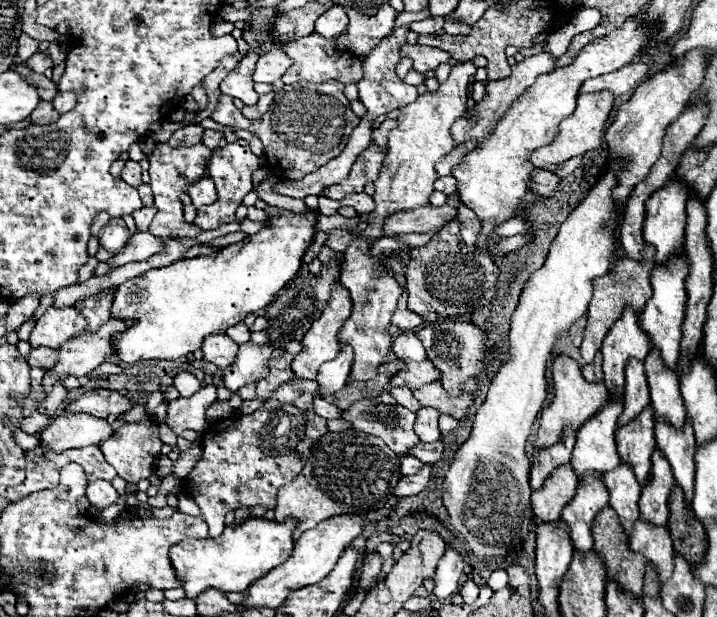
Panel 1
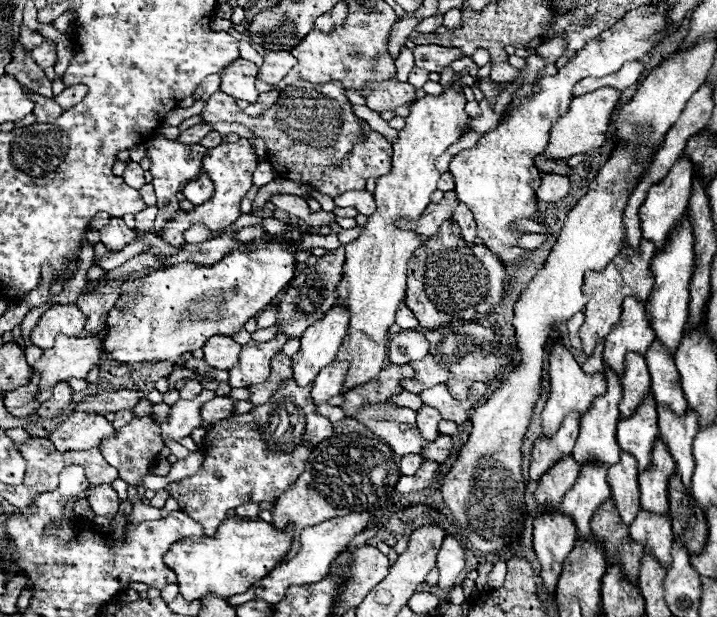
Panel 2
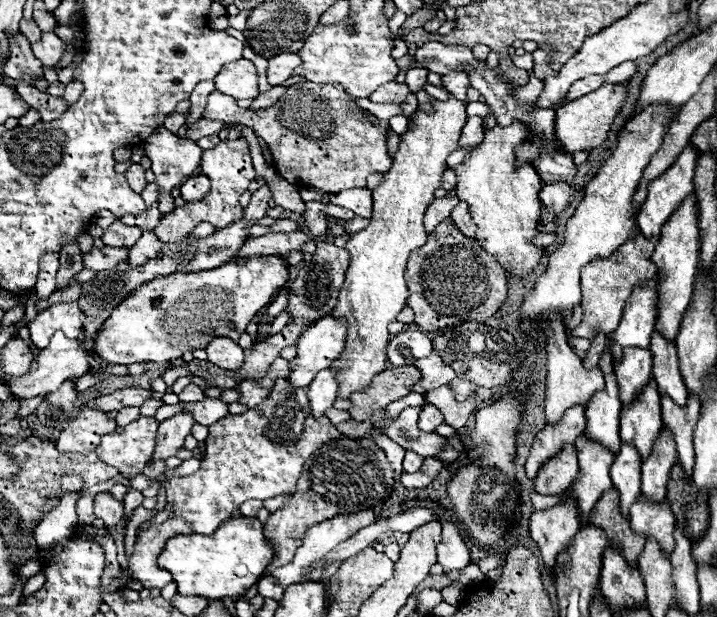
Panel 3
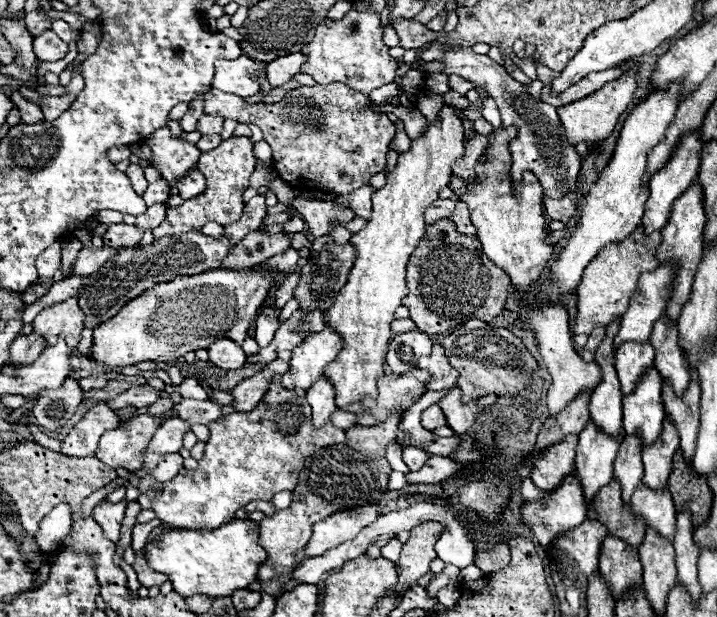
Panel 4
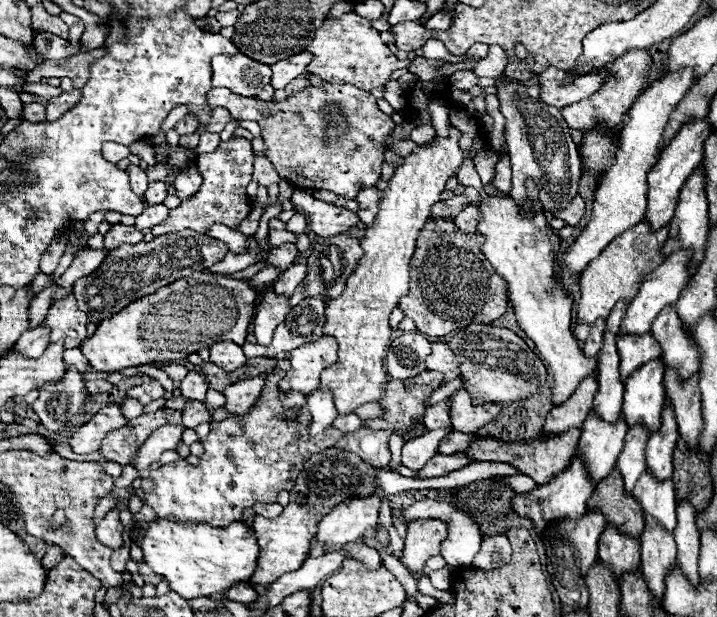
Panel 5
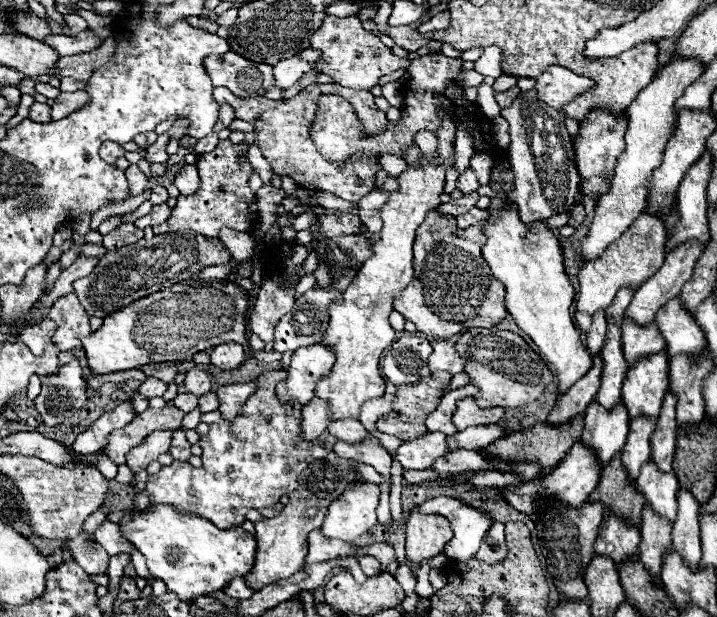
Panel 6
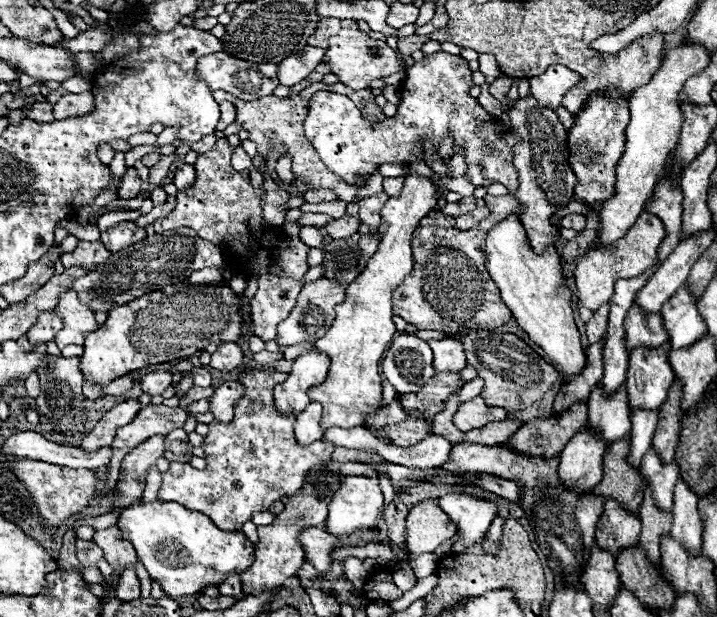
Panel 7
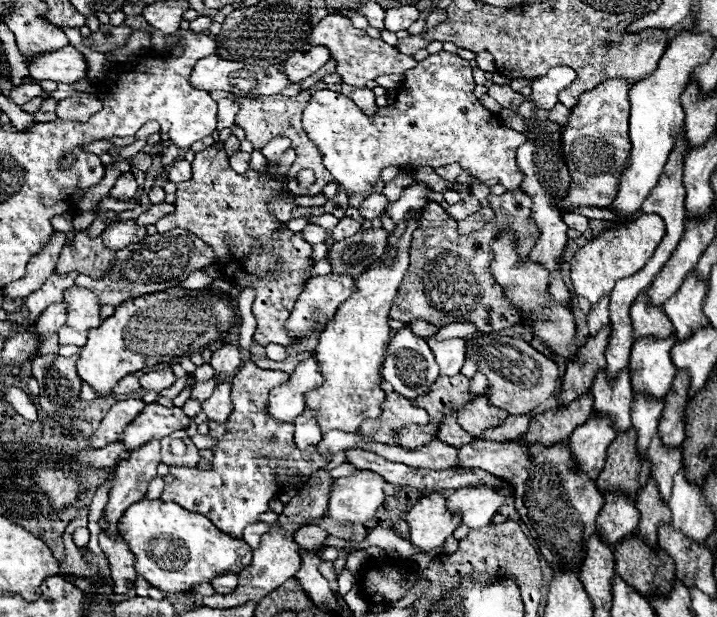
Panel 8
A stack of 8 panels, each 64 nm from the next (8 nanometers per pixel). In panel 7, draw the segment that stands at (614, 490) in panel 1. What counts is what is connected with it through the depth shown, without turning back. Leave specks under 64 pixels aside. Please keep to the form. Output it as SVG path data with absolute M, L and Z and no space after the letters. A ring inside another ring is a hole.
M632 410L632 450L628 462L640 466L642 456L648 452L658 422L658 410Z

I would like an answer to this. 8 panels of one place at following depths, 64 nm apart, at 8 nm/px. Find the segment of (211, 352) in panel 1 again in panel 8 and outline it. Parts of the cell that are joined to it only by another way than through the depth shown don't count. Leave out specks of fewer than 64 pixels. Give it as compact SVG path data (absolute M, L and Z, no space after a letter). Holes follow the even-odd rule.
M224 344L220 350L216 350L212 354L210 366L220 374L236 374L242 366L240 348L234 346L234 344Z

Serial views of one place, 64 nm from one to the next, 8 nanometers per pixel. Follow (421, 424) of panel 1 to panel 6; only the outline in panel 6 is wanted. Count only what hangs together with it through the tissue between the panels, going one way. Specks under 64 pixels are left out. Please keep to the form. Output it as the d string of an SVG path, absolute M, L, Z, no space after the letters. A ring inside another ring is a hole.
M466 384L458 390L452 390L448 394L444 394L440 406L426 418L426 426L430 432L442 432L446 436L452 436L456 434L456 426L452 424L452 414L456 410L456 402L460 398L472 398L476 396L476 386L474 384Z

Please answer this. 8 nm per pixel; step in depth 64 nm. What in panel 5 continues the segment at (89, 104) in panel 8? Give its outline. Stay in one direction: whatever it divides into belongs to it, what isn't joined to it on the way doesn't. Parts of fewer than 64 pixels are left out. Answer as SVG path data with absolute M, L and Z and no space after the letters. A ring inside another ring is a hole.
M70 90L70 92L62 92L56 98L50 98L50 102L46 104L46 114L48 120L58 120L62 118L68 110L72 110L72 106L76 106L76 102L80 102L82 92L80 90Z

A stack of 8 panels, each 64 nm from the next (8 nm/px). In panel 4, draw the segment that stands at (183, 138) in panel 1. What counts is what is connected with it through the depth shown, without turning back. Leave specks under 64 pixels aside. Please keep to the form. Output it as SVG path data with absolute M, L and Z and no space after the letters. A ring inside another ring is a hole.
M204 114L198 122L198 132L200 134L220 134L222 132L222 124L224 124L224 118L216 116L216 114Z

